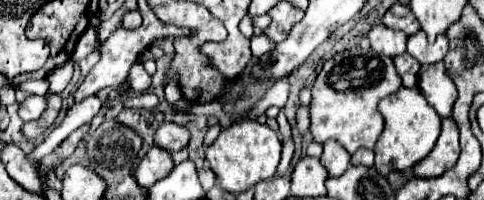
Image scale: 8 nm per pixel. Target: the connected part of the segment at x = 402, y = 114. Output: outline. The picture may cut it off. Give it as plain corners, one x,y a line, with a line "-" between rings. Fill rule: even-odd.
400,87
394,95
388,95
380,101
378,111
384,117
384,131
374,147
376,153
376,171
380,175
388,175
390,171
406,171
412,169
418,161
422,161
440,135
440,117
428,105
422,91
418,87

